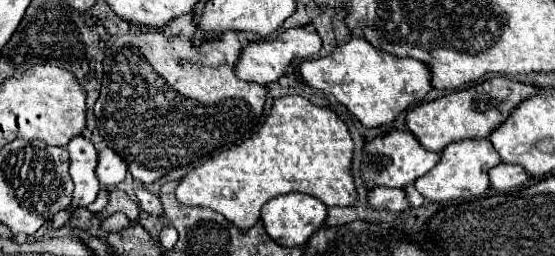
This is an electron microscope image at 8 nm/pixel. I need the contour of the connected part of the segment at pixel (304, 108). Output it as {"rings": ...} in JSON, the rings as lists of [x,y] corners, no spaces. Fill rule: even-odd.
{"rings":[[[299,95],[281,97],[273,101],[265,123],[253,137],[189,171],[179,181],[175,195],[181,205],[209,207],[247,231],[257,223],[261,207],[269,199],[293,191],[317,197],[329,207],[353,205],[357,193],[349,173],[351,157],[353,141],[347,125],[331,109],[317,107]]]}

